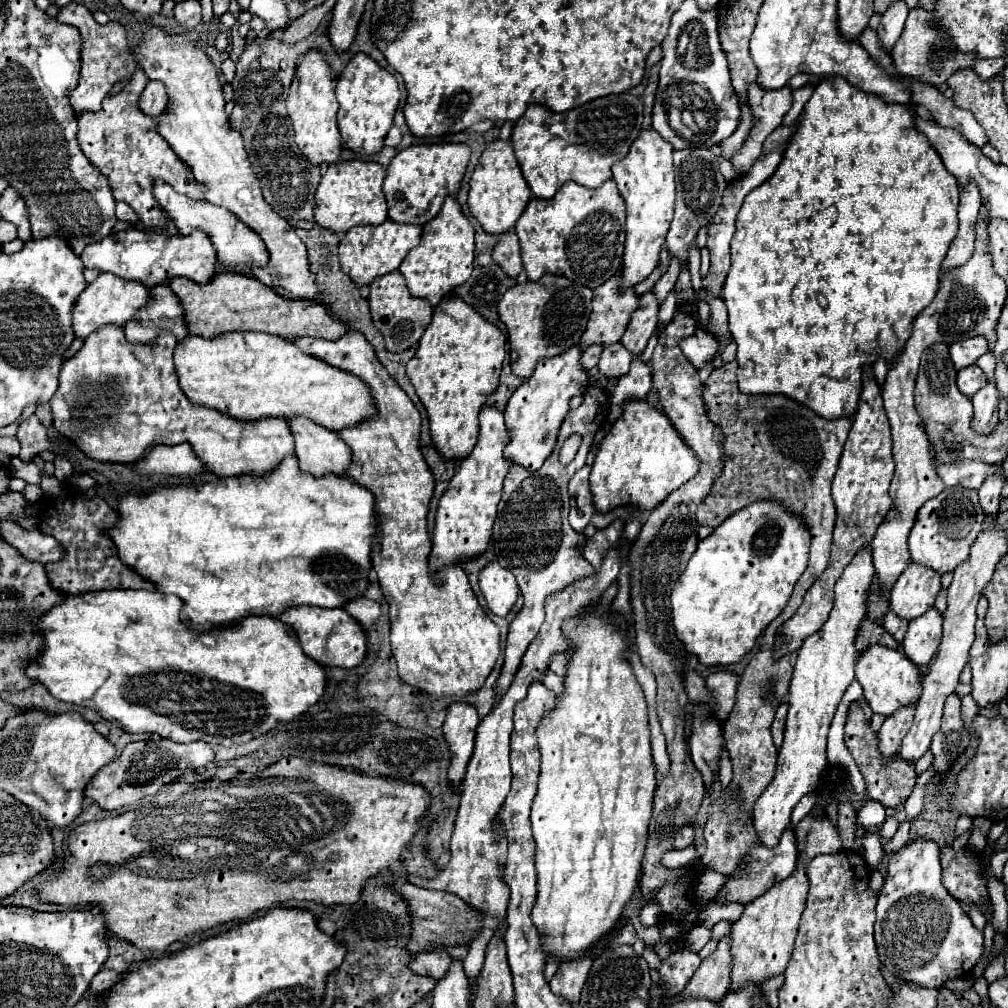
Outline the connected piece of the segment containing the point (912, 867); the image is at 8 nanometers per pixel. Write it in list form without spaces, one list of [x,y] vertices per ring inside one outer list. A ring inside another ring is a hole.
[[[911,839],[897,853],[889,855],[887,877],[877,901],[877,919],[875,919],[875,943],[881,963],[903,981],[911,981],[923,987],[941,987],[947,979],[957,979],[969,975],[977,959],[983,953],[983,933],[977,931],[963,911],[959,901],[949,895],[941,885],[941,865],[939,865],[939,847],[931,839]]]

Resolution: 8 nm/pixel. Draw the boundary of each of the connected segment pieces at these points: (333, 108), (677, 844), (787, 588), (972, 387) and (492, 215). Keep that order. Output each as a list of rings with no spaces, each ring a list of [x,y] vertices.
[[[309,51],[303,57],[303,63],[297,67],[287,97],[287,109],[295,129],[295,143],[301,149],[301,153],[311,161],[311,165],[323,165],[323,163],[333,165],[339,161],[339,155],[343,151],[341,135],[337,129],[337,117],[335,117],[339,103],[335,99],[333,89],[335,89],[335,79],[331,77],[331,69],[325,63],[323,53]]]
[[[685,825],[679,833],[675,833],[673,847],[675,849],[685,849],[685,847],[689,847],[691,841],[693,841],[693,827],[691,825]]]
[[[759,501],[747,505],[743,511],[737,511],[719,525],[711,537],[699,541],[687,569],[675,583],[669,597],[675,635],[681,639],[685,649],[707,667],[739,663],[755,647],[755,641],[765,633],[767,625],[785,609],[797,579],[807,567],[807,559],[807,531],[803,531],[799,519],[791,519],[779,503]]]
[[[971,365],[971,367],[957,373],[957,385],[959,385],[959,391],[963,395],[971,397],[971,395],[975,395],[979,389],[983,389],[987,385],[987,377],[977,365]]]
[[[497,139],[493,143],[489,143],[487,149],[483,151],[479,163],[481,163],[481,167],[475,167],[473,177],[469,181],[467,205],[469,205],[469,211],[473,213],[473,217],[481,223],[481,227],[487,233],[503,235],[515,227],[517,219],[521,217],[521,213],[525,211],[525,207],[533,195],[519,171],[519,163],[511,151],[509,141]]]

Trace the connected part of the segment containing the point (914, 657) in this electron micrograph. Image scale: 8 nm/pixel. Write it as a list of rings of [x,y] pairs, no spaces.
[[[931,609],[927,615],[921,615],[909,623],[903,639],[903,653],[911,663],[921,669],[931,663],[941,643],[941,625],[943,617],[937,613],[937,609]]]

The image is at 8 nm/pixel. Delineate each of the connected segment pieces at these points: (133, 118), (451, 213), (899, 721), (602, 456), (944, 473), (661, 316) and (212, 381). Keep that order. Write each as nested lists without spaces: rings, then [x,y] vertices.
[[[137,69],[119,95],[103,101],[103,111],[77,113],[77,141],[89,163],[107,177],[117,201],[125,201],[139,215],[139,221],[145,227],[165,227],[167,217],[153,199],[153,179],[165,179],[175,191],[191,199],[203,199],[205,187],[199,187],[199,183],[191,179],[189,167],[181,163],[181,159],[171,151],[169,143],[157,133],[155,119],[139,111],[137,99],[147,81],[147,75]]]
[[[447,197],[439,215],[423,225],[421,243],[409,251],[405,261],[399,267],[399,273],[405,277],[409,293],[413,297],[427,299],[433,307],[441,303],[455,287],[463,285],[473,271],[473,225],[461,213],[459,203],[453,197]]]
[[[903,707],[903,711],[897,711],[893,717],[887,717],[881,729],[877,731],[877,741],[879,741],[879,751],[885,757],[885,763],[891,761],[899,753],[901,741],[907,735],[911,727],[915,707]]]
[[[645,399],[635,403],[623,403],[625,413],[617,419],[599,445],[599,453],[589,477],[593,507],[599,513],[609,513],[615,507],[631,505],[641,511],[653,511],[659,507],[671,491],[695,477],[699,467],[695,455],[687,451],[687,445],[679,439],[679,433],[657,407],[651,407]]]
[[[957,461],[957,463],[947,463],[947,465],[937,465],[937,473],[947,483],[947,487],[961,485],[967,489],[979,489],[983,481],[991,475],[1005,477],[1001,465],[991,465],[985,461]]]
[[[673,290],[666,297],[665,301],[661,304],[658,313],[658,323],[661,325],[661,328],[664,328],[673,318],[673,314],[676,310],[678,293]]]
[[[229,331],[213,339],[187,335],[177,343],[173,359],[179,385],[191,403],[213,407],[235,419],[303,415],[321,427],[337,431],[375,413],[363,381],[321,359],[303,355],[283,337],[253,331]]]

